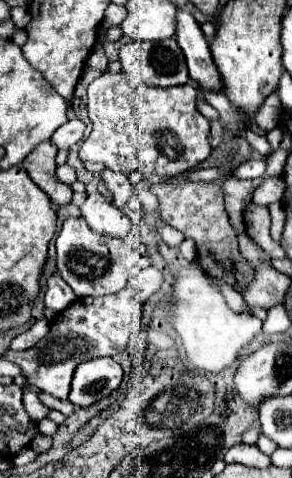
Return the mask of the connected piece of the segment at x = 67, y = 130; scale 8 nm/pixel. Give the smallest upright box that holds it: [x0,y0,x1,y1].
[49,118,85,150]

